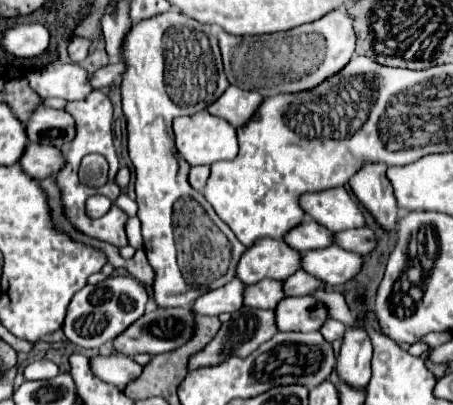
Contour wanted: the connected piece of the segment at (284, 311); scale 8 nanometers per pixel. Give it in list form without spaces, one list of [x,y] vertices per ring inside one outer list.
[[[312,296],[282,298],[274,308],[274,318],[280,332],[314,332],[326,318],[326,306]]]

